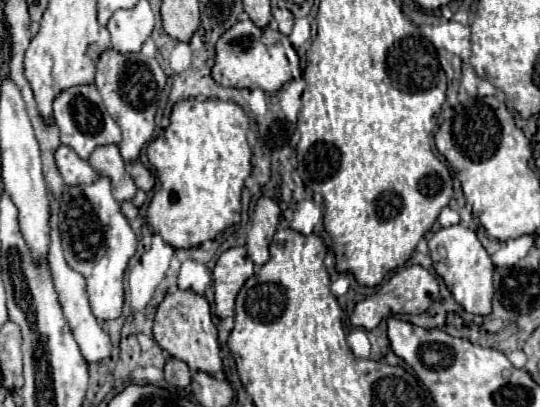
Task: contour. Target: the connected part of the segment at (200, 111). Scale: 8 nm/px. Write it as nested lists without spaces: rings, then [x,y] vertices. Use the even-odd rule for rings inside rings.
[[[186,99],[174,105],[170,127],[164,131],[164,135],[148,145],[148,161],[160,179],[160,189],[154,191],[154,197],[148,205],[148,227],[154,233],[160,231],[160,237],[174,249],[200,247],[204,241],[222,233],[228,225],[240,223],[240,195],[244,181],[252,171],[248,127],[248,115],[230,101]]]

